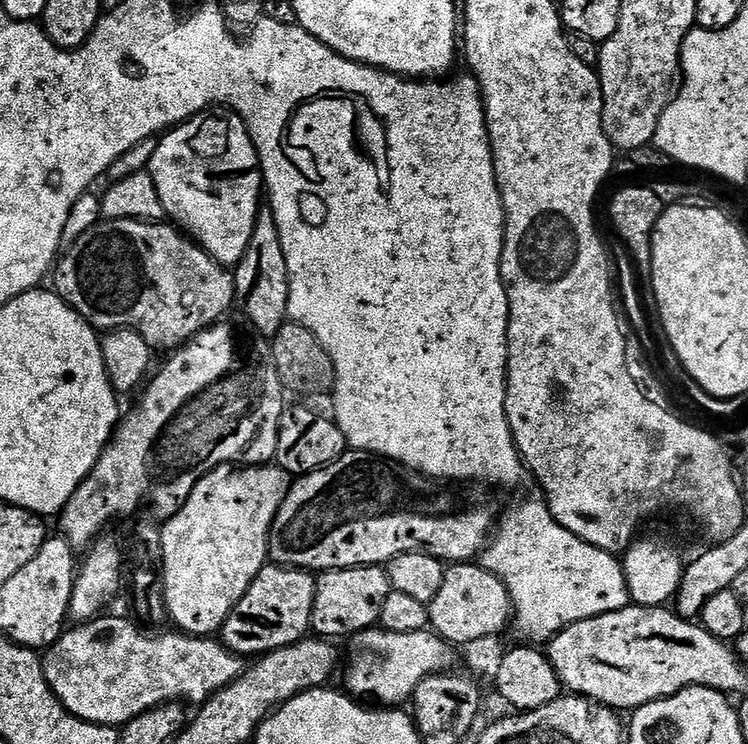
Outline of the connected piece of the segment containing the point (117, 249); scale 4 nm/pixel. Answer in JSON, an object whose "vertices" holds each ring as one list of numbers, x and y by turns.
{"vertices":[[104,220,78,238,59,257,54,268,57,296,79,316,100,330,132,328,153,350,175,350,193,340,199,332,223,321,236,300,233,273,205,252,195,240,168,222]]}

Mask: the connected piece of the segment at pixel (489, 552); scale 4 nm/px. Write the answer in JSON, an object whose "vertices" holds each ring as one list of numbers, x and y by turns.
{"vertices":[[543,499,524,500,517,508,507,512,508,509,503,513,494,535,484,545,478,563,506,586,514,605,514,628,516,624,517,634,525,636,528,639,525,641,547,642,574,622,629,607,628,579,624,577,624,565,613,553,590,546,590,542,582,542,582,538,570,534,566,526,556,521]]}

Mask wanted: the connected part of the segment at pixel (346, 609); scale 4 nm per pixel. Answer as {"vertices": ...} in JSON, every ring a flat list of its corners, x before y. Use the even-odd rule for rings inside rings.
{"vertices":[[366,564,362,568,335,568,319,573,316,576,311,631,320,638,351,638,357,632,375,628,380,622,382,602,386,602,392,591,387,571,374,564]]}

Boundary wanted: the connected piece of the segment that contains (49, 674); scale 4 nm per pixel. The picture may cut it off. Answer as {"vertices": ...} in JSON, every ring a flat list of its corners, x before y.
{"vertices":[[108,615,72,626,76,628,69,627,42,656,44,677,52,687,52,693,61,700,67,712,80,720,123,726,138,714,159,704,180,701,199,706,215,692,221,692,228,684,234,683,246,667,245,661,235,652,229,652,219,639,197,638,176,630,164,632,161,636,151,636,120,616]]}

